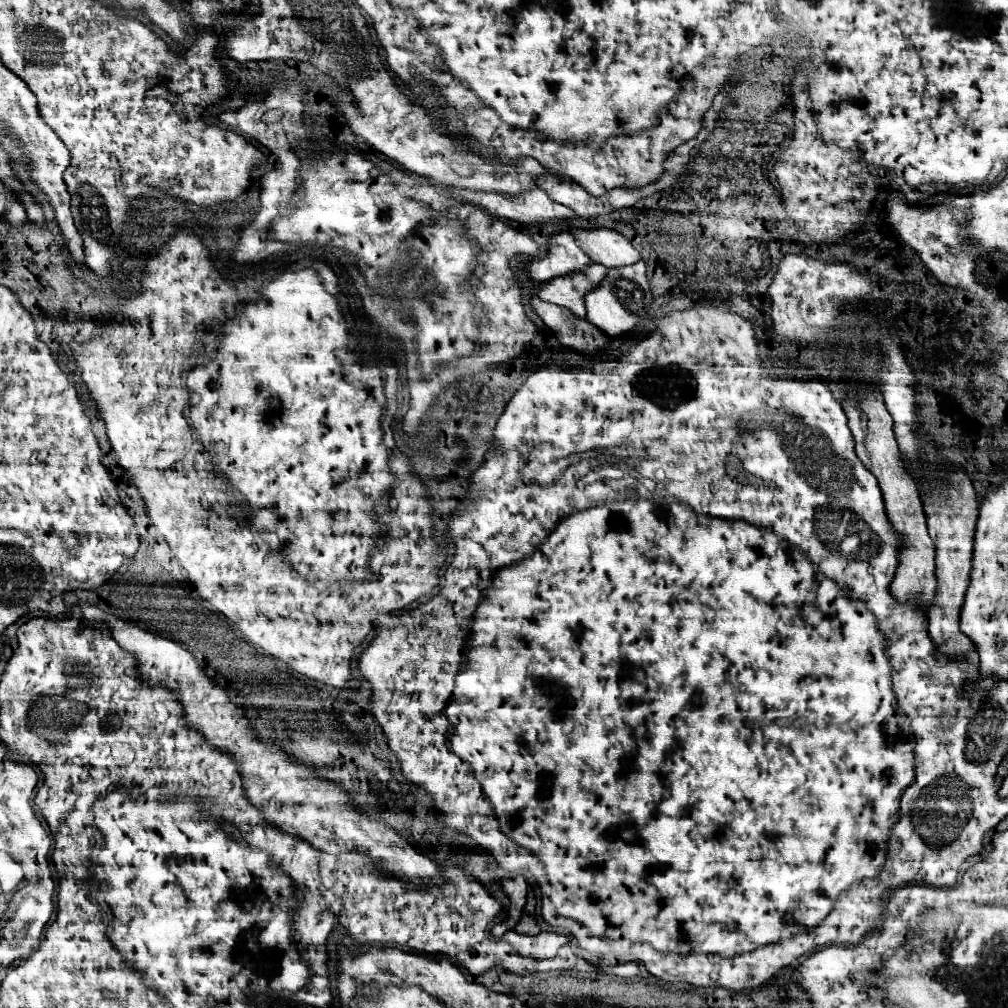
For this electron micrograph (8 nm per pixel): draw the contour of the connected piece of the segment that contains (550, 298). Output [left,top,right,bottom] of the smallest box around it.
[538,264,608,318]

